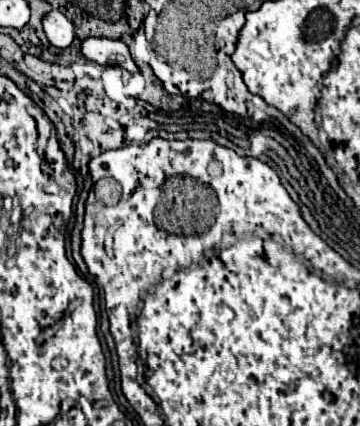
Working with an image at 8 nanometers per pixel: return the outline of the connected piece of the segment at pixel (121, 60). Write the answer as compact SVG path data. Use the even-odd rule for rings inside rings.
M85 38L81 40L81 54L101 66L119 66L129 72L137 72L137 64L129 56L127 46L121 40L109 38Z

